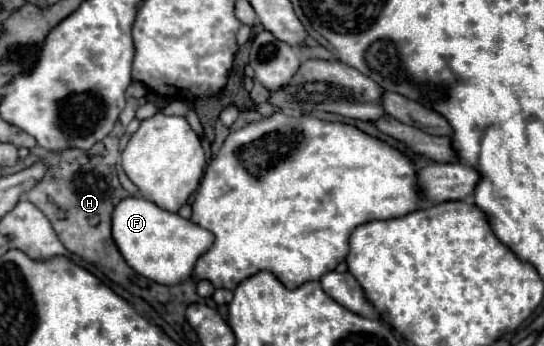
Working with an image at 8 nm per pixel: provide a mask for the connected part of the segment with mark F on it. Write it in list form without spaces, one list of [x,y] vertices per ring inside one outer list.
[[[124,198],[112,214],[112,236],[124,260],[142,276],[174,286],[190,278],[196,260],[212,246],[214,234],[178,214],[158,208],[144,198]]]

